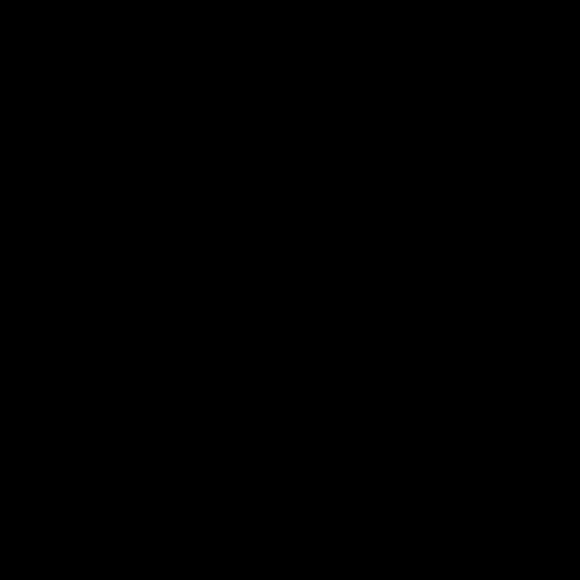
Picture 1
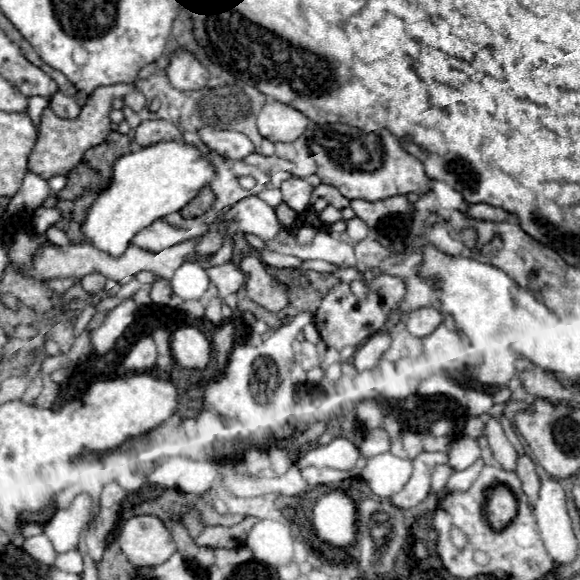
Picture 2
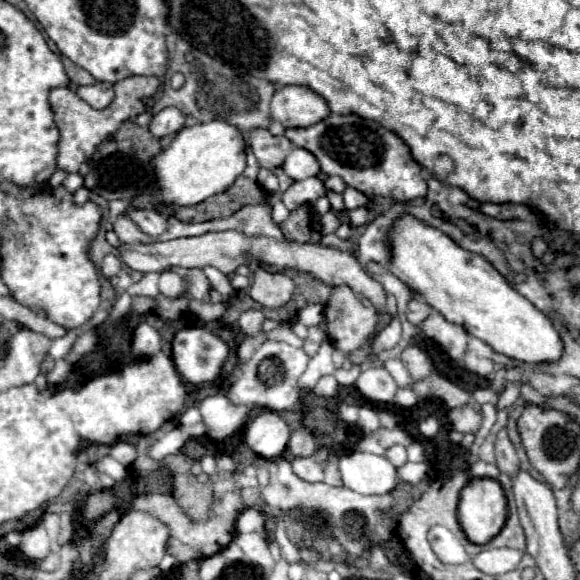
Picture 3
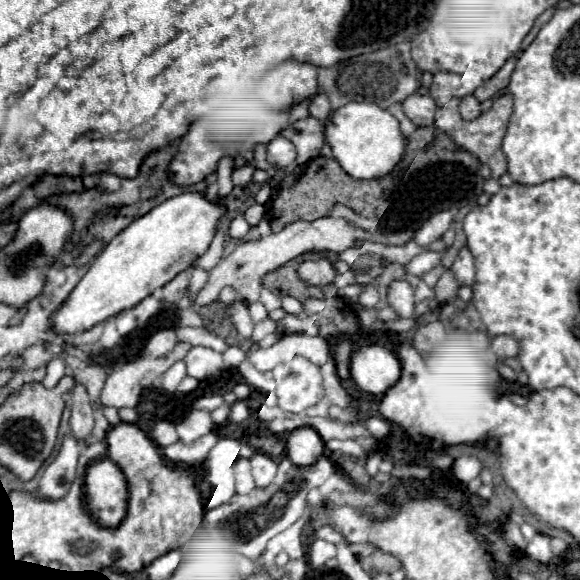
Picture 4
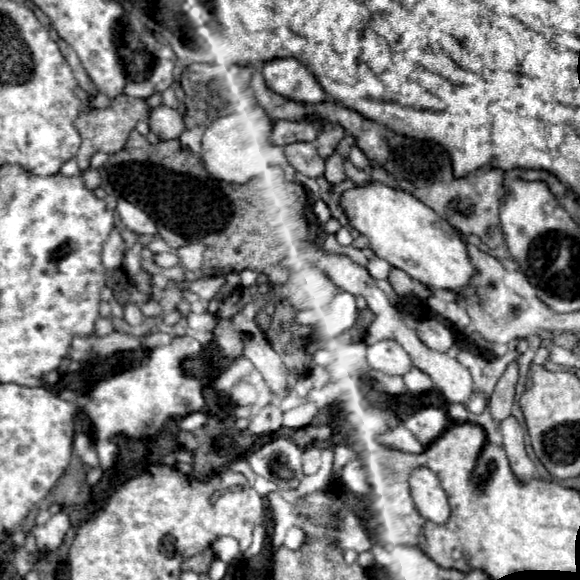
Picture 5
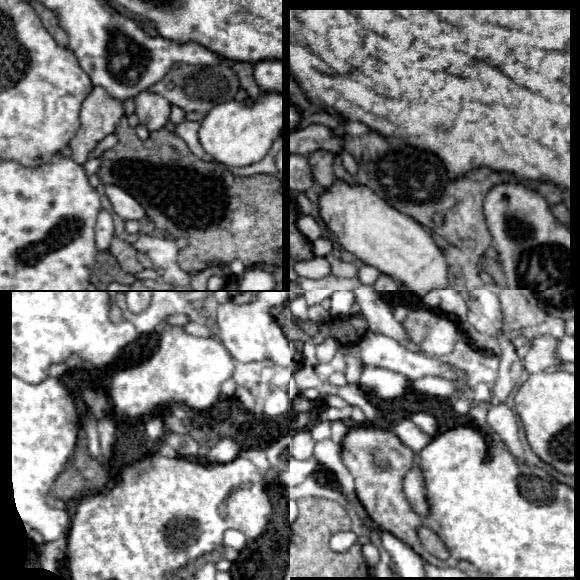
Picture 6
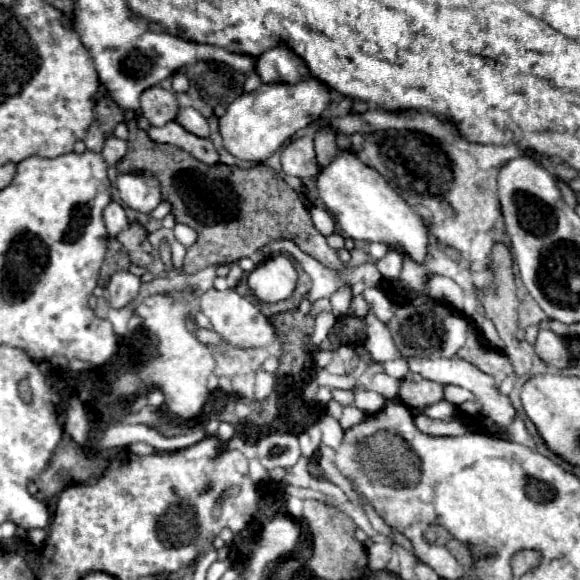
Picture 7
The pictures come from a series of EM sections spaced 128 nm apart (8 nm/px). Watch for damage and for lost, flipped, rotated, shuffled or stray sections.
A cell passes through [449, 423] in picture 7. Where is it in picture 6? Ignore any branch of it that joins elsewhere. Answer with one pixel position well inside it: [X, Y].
[406, 431]

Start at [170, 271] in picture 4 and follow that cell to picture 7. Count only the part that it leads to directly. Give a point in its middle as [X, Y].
[365, 206]

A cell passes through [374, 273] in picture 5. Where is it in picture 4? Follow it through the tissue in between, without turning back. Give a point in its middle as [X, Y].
[197, 280]

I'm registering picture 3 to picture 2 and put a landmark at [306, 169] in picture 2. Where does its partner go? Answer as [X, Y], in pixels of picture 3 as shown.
[306, 171]

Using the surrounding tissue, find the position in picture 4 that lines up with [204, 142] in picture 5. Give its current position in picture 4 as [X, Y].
[384, 124]

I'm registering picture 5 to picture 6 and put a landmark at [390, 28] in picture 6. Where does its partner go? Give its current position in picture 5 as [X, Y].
[398, 12]

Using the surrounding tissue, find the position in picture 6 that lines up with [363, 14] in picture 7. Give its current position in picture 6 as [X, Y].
[352, 23]

